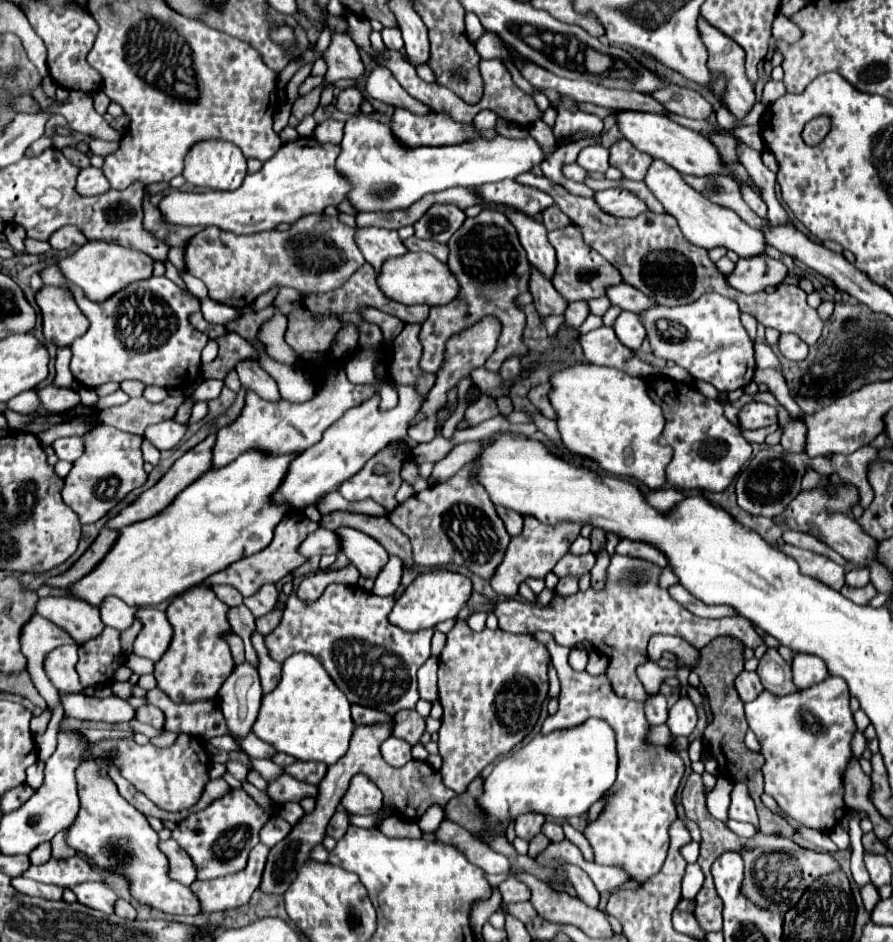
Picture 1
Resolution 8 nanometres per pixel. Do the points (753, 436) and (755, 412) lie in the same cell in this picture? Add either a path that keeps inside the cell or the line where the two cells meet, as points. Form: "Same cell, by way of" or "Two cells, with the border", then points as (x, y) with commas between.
Two cells, with the border (741, 429), (743, 429), (743, 431), (753, 431), (778, 424)

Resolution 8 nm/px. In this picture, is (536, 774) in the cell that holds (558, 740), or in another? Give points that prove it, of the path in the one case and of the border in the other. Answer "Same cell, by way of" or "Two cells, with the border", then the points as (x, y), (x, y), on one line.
Same cell, by way of (548, 757), (544, 775)

